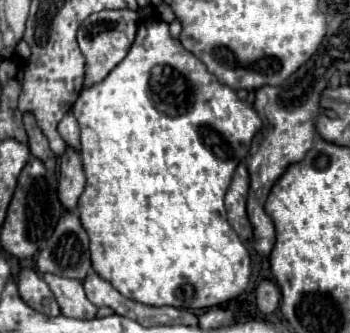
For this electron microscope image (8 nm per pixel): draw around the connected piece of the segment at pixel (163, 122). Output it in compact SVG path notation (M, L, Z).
M158 17L142 19L136 39L128 51L128 55L108 73L108 77L90 89L82 89L78 101L72 107L80 131L82 131L82 163L86 173L86 189L80 197L78 211L80 221L86 225L86 233L90 235L90 255L92 255L92 267L94 271L110 281L124 297L132 297L134 301L140 301L144 305L170 305L178 309L208 309L214 305L228 303L236 299L240 293L244 293L250 273L252 273L252 261L246 245L240 241L236 231L228 225L226 209L224 209L224 195L232 181L232 175L238 167L238 163L248 155L248 145L252 145L252 137L258 133L262 121L254 107L240 101L234 89L228 89L222 85L212 73L206 71L204 63L196 59L192 53L188 53L178 39L174 39L168 31L168 23Z

